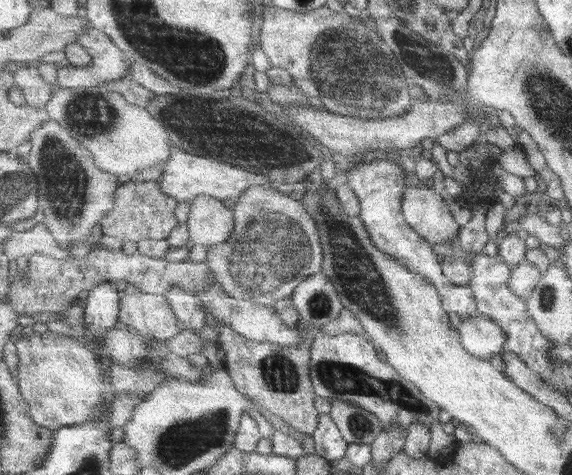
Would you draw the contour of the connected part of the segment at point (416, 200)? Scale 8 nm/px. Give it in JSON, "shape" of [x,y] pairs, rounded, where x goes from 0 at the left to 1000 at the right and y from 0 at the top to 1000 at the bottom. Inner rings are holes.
{"shape":[[[738,387],[708,396],[705,451],[717,478],[753,516],[792,514],[804,474],[797,469],[773,406]]]}

